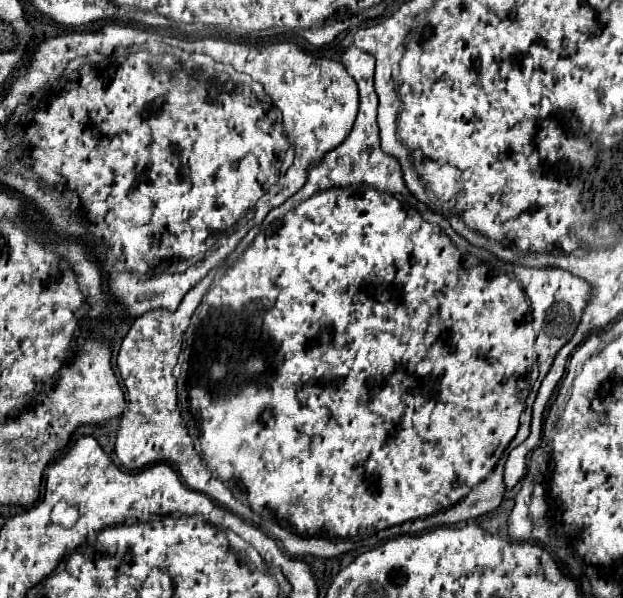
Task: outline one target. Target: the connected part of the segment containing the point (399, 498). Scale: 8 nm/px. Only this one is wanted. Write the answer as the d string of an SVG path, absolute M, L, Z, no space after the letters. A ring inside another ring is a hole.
M349 47L349 49L347 49L347 51L345 51L345 53L343 53L343 57L341 57L341 61L343 61L343 65L345 65L345 69L347 69L347 73L349 73L349 75L351 75L351 77L353 77L353 79L355 79L355 83L357 83L357 87L359 87L359 113L357 113L357 119L355 119L355 125L353 125L353 129L351 129L351 133L349 133L349 137L347 137L347 139L345 139L345 141L343 141L343 143L341 143L341 145L343 145L343 147L341 147L341 145L339 145L339 147L335 147L335 149L333 149L333 151L329 151L329 153L325 153L325 157L323 157L323 159L321 159L321 161L319 161L319 163L315 163L315 165L311 165L311 167L309 167L309 173L307 173L307 181L305 181L305 185L303 185L303 187L301 187L301 189L299 189L299 191L297 191L297 193L295 193L295 195L293 195L293 197L291 197L291 199L287 199L287 201L285 201L285 203L283 203L283 205L281 205L281 207L277 207L277 209L273 209L273 211L270 211L270 212L269 212L269 213L268 213L268 214L269 214L269 215L268 215L268 216L267 216L267 219L265 219L265 223L271 223L271 221L273 221L273 219L277 219L277 217L281 217L281 221L279 221L279 223L277 223L277 225L275 225L275 227L269 227L269 229L267 229L267 231L261 231L261 229L263 229L263 227L265 227L265 223L263 223L263 225L261 225L261 227L259 227L259 225L257 225L257 227L253 227L253 229L251 229L251 231L249 231L249 233L247 233L247 235L245 235L245 237L243 237L243 239L241 239L241 243L239 243L239 245L237 245L237 249L235 249L235 251L233 251L233 253L231 253L231 255L233 255L233 257L239 257L239 255L241 255L241 253L243 253L243 251L245 251L245 253L243 253L243 255L241 255L241 257L239 257L239 259L237 259L237 261L236 261L236 262L235 262L235 264L234 264L234 265L233 265L233 266L232 266L232 267L225 267L225 268L224 268L224 267L222 267L222 268L218 268L218 267L216 267L216 268L214 268L214 269L217 269L217 270L220 270L220 272L216 272L216 278L215 278L215 281L213 281L213 285L211 285L211 287L209 287L209 291L207 291L207 293L206 293L206 294L207 294L207 295L205 295L205 287L207 287L207 285L209 285L209 281L211 281L211 279L213 279L213 277L215 277L215 271L213 271L213 273L211 273L211 275L209 275L209 277L207 277L207 279L203 279L203 281L199 281L199 283L197 283L197 285L195 285L195 287L193 287L193 289L191 289L191 291L189 291L189 293L187 293L187 295L185 295L185 297L183 297L183 301L181 301L181 305L179 305L179 307L177 307L177 309L175 309L175 311L167 311L167 309L153 309L153 311L149 311L149 313L145 313L145 315L141 315L141 317L137 317L137 319L135 319L135 323L133 323L133 325L131 325L131 329L129 329L129 333L127 333L127 337L125 337L125 339L123 339L123 343L121 343L121 349L119 349L119 357L117 357L117 367L119 367L119 373L121 373L121 377L123 377L123 383L125 383L125 387L127 387L127 407L125 407L125 411L123 411L123 415L121 415L121 423L119 423L119 433L117 433L117 443L115 443L115 453L117 453L117 457L119 457L119 461L121 461L121 465L123 465L123 467L125 467L125 469L127 469L127 471L137 471L137 469L141 469L141 467L147 467L147 465L155 465L155 459L161 459L161 463L163 463L163 461L165 461L165 463L167 463L167 461L171 461L171 465L173 465L173 467L175 467L175 469L177 469L177 473L179 473L179 475L181 475L181 479L183 479L183 481L185 481L185 483L187 483L187 485L189 485L189 487L191 487L191 489L195 489L195 491L199 491L199 493L205 493L205 495L207 495L207 497L211 497L211 499L215 499L215 501L217 501L217 503L221 503L221 505L223 505L223 507L227 507L227 509L229 509L229 511L233 511L233 513L237 513L237 515L239 515L239 517L243 517L243 519L247 519L247 521L253 521L253 523L255 523L255 525L257 525L257 527L261 527L261 529L263 529L263 531L267 531L267 533L271 533L271 535L273 535L273 537L277 537L277 539L279 539L279 541L281 541L281 545L283 545L283 549L285 549L285 551L287 551L287 553L289 553L289 555L291 555L291 557L305 557L305 555L315 555L315 557L337 557L337 555L341 555L341 553L347 553L347 551L351 551L351 549L353 549L353 547L355 547L355 545L353 545L353 543L351 543L351 541L339 541L339 543L333 543L333 541L325 541L325 539L355 539L355 537L365 537L365 539L367 539L367 537L371 537L371 535L373 535L373 537L371 537L371 539L367 539L367 543L365 543L365 545L377 545L377 543L381 543L381 541L387 541L387 539L391 539L391 537L397 537L397 535L415 535L415 533L423 533L423 531L427 531L427 529L433 529L433 527L443 527L443 525L453 525L453 523L459 523L459 521L467 521L467 519L471 519L471 517L479 517L479 515L485 515L485 513L489 513L489 511L493 511L493 509L497 509L497 507L499 507L499 505L501 505L501 499L503 499L503 493L505 493L505 481L503 481L503 469L505 469L505 455L503 455L503 451L505 451L505 453L509 453L509 451L511 451L511 449L515 449L515 447L517 447L517 445L521 445L521 443L523 443L523 441L525 441L525 439L527 439L527 437L529 437L529 425L531 425L531 405L533 405L533 401L535 401L535 397L537 397L537 389L539 389L539 385L541 385L541 381L543 381L543 379L545 379L545 375L547 375L547 373L549 373L549 369L551 369L551 365L553 365L553 359L555 359L555 355L557 355L557 353L559 353L559 349L561 349L561 347L563 347L563 345L567 345L567 343L569 343L569 341L571 341L571 337L573 337L573 335L575 335L575 331L577 331L577 327L579 327L579 323L581 323L581 317L583 317L583 311L585 311L585 307L587 307L587 303L589 303L589 297L591 297L591 293L593 293L593 287L591 287L591 285L589 285L589 283L587 283L587 281L585 281L585 279L581 279L581 277L577 277L577 275L571 275L571 273L569 273L569 271L565 271L565 269L559 269L559 267L543 267L543 269L537 269L537 267L523 267L523 265L513 265L513 263L504 263L504 262L502 262L502 263L501 263L501 265L498 265L498 264L499 264L499 263L497 263L497 269L496 269L496 267L495 267L495 269L493 269L493 270L492 270L492 271L490 271L490 273L489 273L489 275L485 275L485 273L487 273L487 271L469 271L469 269L465 269L465 265L463 265L463 255L461 255L461 251L465 251L465 253L470 253L470 254L473 254L473 255L477 255L477 257L481 257L481 259L483 259L483 261L493 261L493 259L495 259L495 255L493 255L493 253L489 253L489 251L485 251L485 249L479 249L479 247L473 247L473 245L469 245L469 243L467 243L467 241L465 241L465 239L463 239L463 237L461 237L461 235L459 235L459 233L455 233L455 231L453 231L453 227L451 227L451 225L449 225L449 221L447 221L447 219L445 219L445 217L443 217L443 215L437 215L437 217L431 217L431 221L433 221L433 223L437 223L437 225L439 225L439 227L437 227L437 225L433 225L433 223L429 223L429 221L427 221L427 219L423 219L423 217L421 217L421 213L419 213L419 211L417 211L417 209L411 209L411 207L407 207L407 205L403 205L403 203L401 203L401 201L399 201L399 199L397 199L397 197L393 197L393 195L389 195L389 193L403 193L403 189L401 189L401 185L405 185L405 181L403 181L403 173L401 173L401 167L399 167L399 161L397 161L397 159L395 159L395 157L389 157L389 155L385 155L385 153L383 153L383 149L381 149L381 147L379 147L379 127L377 127L377 95L375 95L375 89L373 89L373 69L375 69L375 59L373 59L373 57L371 57L371 55L369 55L369 53L365 53L365 51L361 51L361 49L357 49L357 47ZM253 357L259 357L259 359L261 359L261 361L263 361L263 363L265 363L265 369L263 369L263 373L249 373L249 369L247 369L247 363L249 363L249 361L251 361L251 359L253 359ZM537 357L539 357L539 361L541 361L541 373L539 373L539 379L537 379L537 381L535 381L535 385L533 385L533 389L531 389L531 393L529 393L529 373L531 373L531 369L533 369L533 365L535 365L535 363L537 363ZM425 359L429 359L429 373L425 373L425 377L419 377L419 375L417 375L417 369L415 369L415 365L417 365L417 363L421 363L421 361L425 361ZM177 393L179 393L179 411L181 411L181 413L183 413L183 415L185 415L185 419L189 419L189 417L187 417L187 415L191 415L191 419L197 419L197 429L199 429L199 449L201 449L201 455L203 455L203 459L205 459L205 463L207 463L207 467L209 467L209 469L211 469L211 471L213 471L213 473L217 473L217 477L219 477L219 479L221 479L221 481L223 481L223 485L221 485L221 481L217 481L217 479L215 479L215 477L211 477L211 473L209 473L209 469L207 469L207 467L205 467L205 463L203 463L203 461L201 461L201 455L199 455L199 453L197 453L197 451L195 451L195 449L193 449L193 441L191 441L191 437L189 437L189 433L187 433L187 427L185 427L185 421L183 421L183 419L181 419L181 415L179 415L179 411L177 411ZM241 485L243 485L243 495L245 495L245 497L247 497L247 503L249 503L249 507L251 507L251 509L253 509L253 511L255 511L255 513L259 513L259 515L261 515L261 517L267 517L267 519L275 519L275 521L277 521L277 523L281 523L281 525L287 525L287 527L291 527L291 529L287 529L287 527L279 527L279 525L277 525L277 523L271 523L271 521L265 521L265 519L261 519L261 517L257 517L257 515L255 515L255 513L253 513L253 511L251 511L251 509L249 509L249 507L247 507L247 505L243 505L243 503L241 503L241 501L237 501L237 499L241 499Z

